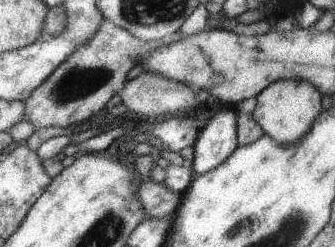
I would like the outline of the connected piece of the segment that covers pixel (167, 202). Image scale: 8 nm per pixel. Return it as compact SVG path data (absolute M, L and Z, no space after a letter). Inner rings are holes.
M149 156L136 157L137 173L141 177L137 194L148 218L172 217L179 208L184 192L172 191L162 182L152 179L152 158Z

